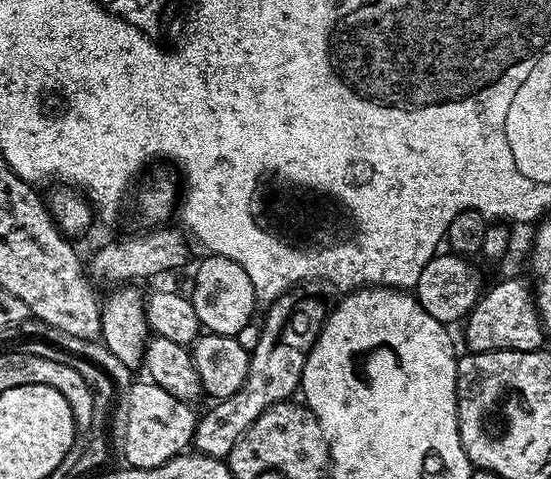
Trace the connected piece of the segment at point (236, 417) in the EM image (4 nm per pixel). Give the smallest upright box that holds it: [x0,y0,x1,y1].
[192,287,328,459]

